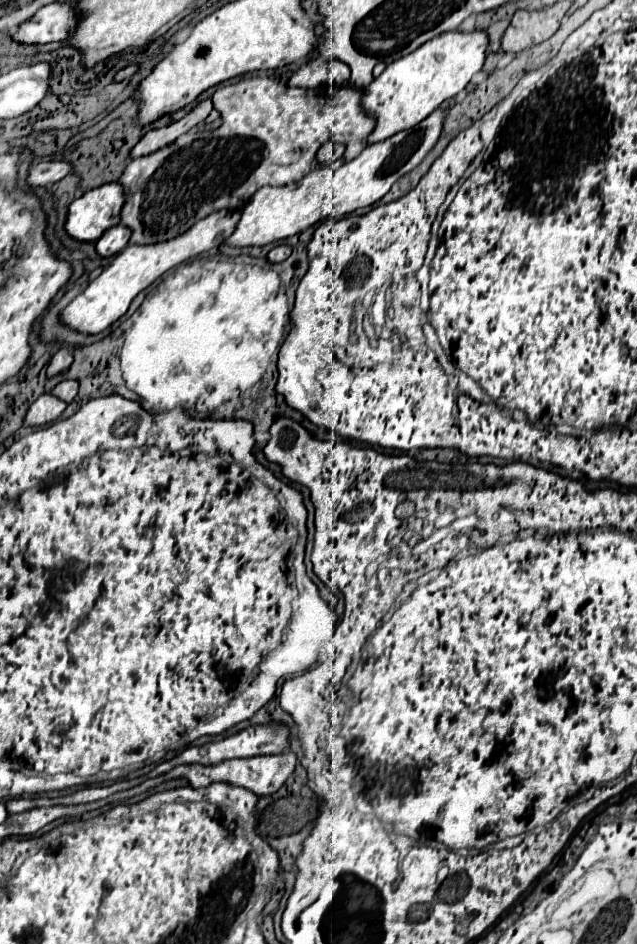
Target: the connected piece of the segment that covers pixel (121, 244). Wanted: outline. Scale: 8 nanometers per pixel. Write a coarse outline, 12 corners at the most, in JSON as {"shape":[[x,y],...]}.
{"shape":[[122,224],[96,242],[102,258],[112,258],[126,248],[130,230]]}

